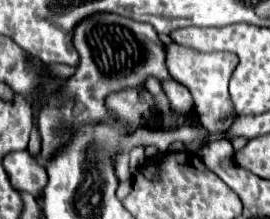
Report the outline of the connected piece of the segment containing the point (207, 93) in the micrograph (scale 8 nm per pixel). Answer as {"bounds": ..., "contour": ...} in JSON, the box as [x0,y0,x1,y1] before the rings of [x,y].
{"bounds":[166,44,236,132],"contour":[[[168,44],[166,46],[166,66],[174,80],[184,84],[192,98],[194,98],[194,110],[200,118],[200,124],[208,132],[224,132],[232,126],[236,120],[236,112],[230,102],[228,94],[228,80],[236,68],[236,56],[230,52],[198,52],[194,48],[186,48],[180,44]]]}

